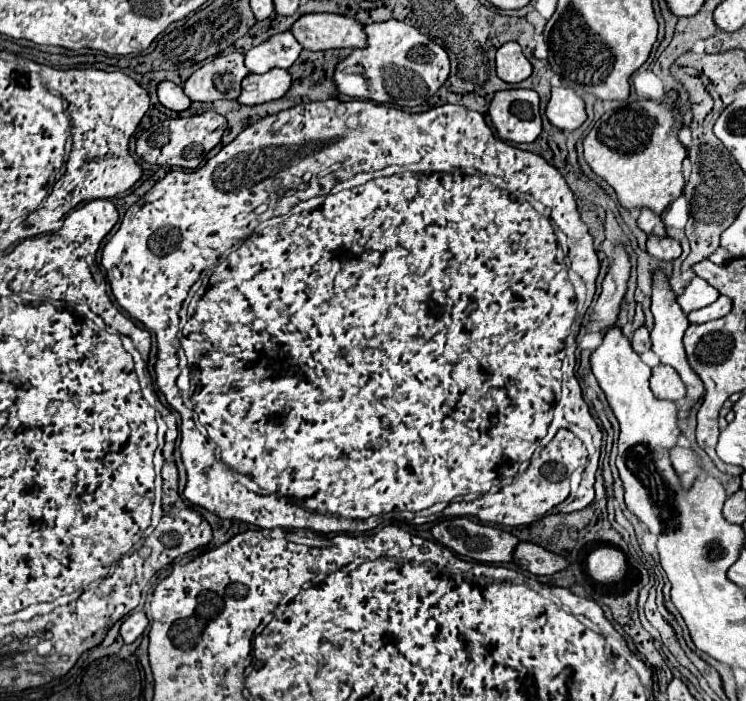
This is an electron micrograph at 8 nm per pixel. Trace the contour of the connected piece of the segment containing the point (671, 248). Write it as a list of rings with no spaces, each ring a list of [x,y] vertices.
[[[650,235],[648,237],[648,243],[646,243],[646,251],[650,257],[658,259],[658,261],[674,261],[676,257],[680,257],[682,249],[680,249],[680,243],[670,239],[670,237],[654,237]]]

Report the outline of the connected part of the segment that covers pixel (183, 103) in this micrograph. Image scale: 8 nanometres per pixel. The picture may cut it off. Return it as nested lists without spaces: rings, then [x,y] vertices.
[[[170,81],[158,83],[156,93],[158,93],[158,101],[160,101],[164,107],[172,109],[172,111],[184,111],[184,109],[190,107],[190,99],[184,95],[182,87],[178,87],[178,85],[170,83]]]

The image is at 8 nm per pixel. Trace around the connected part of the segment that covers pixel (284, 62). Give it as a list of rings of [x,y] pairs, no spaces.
[[[286,31],[276,33],[268,37],[268,41],[262,41],[260,45],[246,51],[244,61],[252,73],[266,73],[274,67],[288,69],[298,59],[300,51],[302,51],[300,43]]]

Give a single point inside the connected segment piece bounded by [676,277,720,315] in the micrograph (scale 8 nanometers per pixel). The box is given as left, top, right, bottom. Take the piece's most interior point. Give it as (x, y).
(698, 293)

